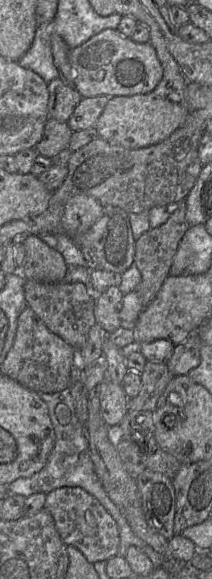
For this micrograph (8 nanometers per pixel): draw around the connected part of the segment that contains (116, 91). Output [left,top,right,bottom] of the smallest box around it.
[69,29,163,97]

